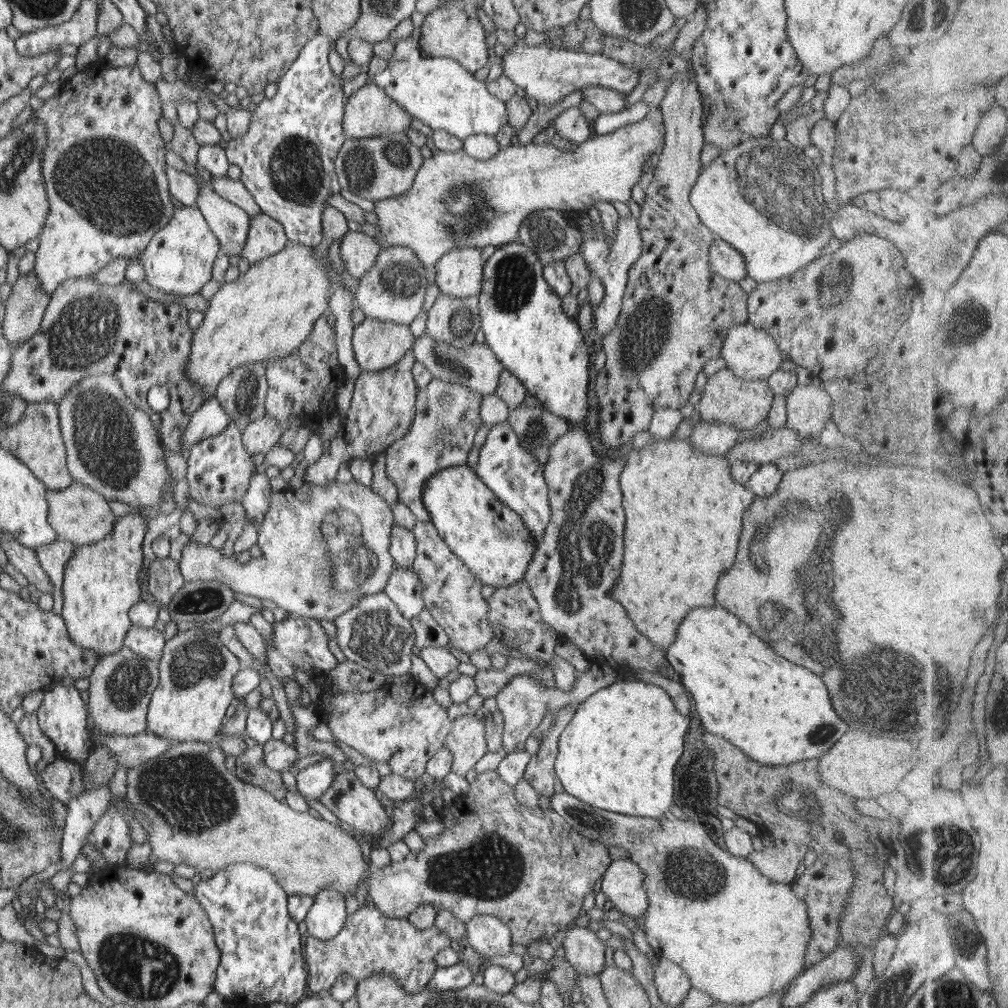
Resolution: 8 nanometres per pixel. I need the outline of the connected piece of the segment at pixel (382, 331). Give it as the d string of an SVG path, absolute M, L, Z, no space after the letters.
M365 317L352 331L352 351L360 372L377 373L387 370L412 348L413 335L407 325L378 321Z

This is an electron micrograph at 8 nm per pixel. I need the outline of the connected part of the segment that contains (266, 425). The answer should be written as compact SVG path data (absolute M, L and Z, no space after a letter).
M264 414L261 418L257 418L245 425L242 430L240 441L243 448L250 454L266 454L271 450L283 429L278 422L273 418Z

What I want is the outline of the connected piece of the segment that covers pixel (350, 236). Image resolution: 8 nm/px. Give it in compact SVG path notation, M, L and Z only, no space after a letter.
M347 231L340 242L339 259L343 262L345 273L359 280L373 266L381 247L372 236L360 231Z

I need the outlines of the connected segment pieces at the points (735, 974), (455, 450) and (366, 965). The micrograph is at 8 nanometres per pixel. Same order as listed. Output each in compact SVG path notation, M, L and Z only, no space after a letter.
M565 792L553 794L548 799L548 806L552 812L561 816L567 824L571 825L571 828L573 828L575 832L578 832L585 838L600 842L607 847L615 846L617 848L623 848L628 854L628 860L635 863L635 865L641 869L641 873L643 873L642 887L645 891L645 896L647 897L647 908L642 916L643 926L645 928L644 936L651 952L653 952L658 959L667 959L673 964L676 964L684 974L687 975L690 986L697 989L699 992L704 993L709 1001L721 1002L725 1005L747 1006L747 1004L762 996L770 995L771 993L782 989L785 985L789 984L799 972L801 972L804 963L806 944L810 939L805 903L793 894L789 884L777 884L768 880L765 876L762 876L758 870L753 868L746 858L736 858L729 854L729 852L723 851L721 848L717 847L717 845L711 841L711 838L707 835L707 832L705 832L702 825L693 816L690 816L685 820L666 816L660 820L615 814L615 812L607 812L583 804L581 803L581 800L573 798L573 796L570 796Z
M445 382L443 386L445 386L443 392L435 396L437 418L433 426L434 431L425 432L425 438L415 436L415 434L421 434L421 432L415 432L419 414L431 420L431 384L427 384L424 387L427 390L420 389L419 394L416 394L419 412L414 414L411 427L399 439L401 444L407 444L407 446L399 447L399 441L395 441L393 446L389 445L385 450L384 474L395 486L398 502L403 503L417 521L422 522L430 520L420 499L423 483L439 469L465 463L467 453L472 448L473 435L482 422L479 416L482 398L479 393L461 389L449 382Z
M364 905L348 914L343 926L332 939L317 940L311 935L303 939L305 948L305 964L307 964L307 988L311 992L330 990L337 977L347 976L363 980L368 976L397 976L396 981L407 994L419 992L429 982L436 969L434 956L444 948L450 946L450 939L435 925L429 929L416 929L406 918L385 917L373 905Z

